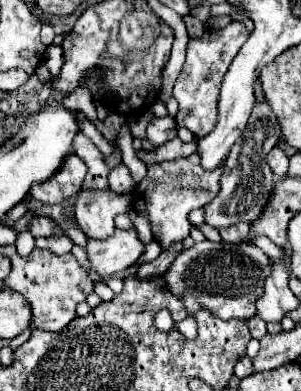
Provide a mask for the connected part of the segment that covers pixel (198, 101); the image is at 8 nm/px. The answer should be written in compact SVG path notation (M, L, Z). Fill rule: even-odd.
M231 22L221 30L207 28L201 36L189 38L187 58L185 58L183 70L175 82L175 88L173 88L173 96L179 102L179 112L175 116L177 126L185 126L197 138L201 138L213 130L213 124L217 120L217 100L219 100L221 80L223 80L231 60L241 50L241 46L245 44L247 38L249 38L249 32L243 26L243 22Z

